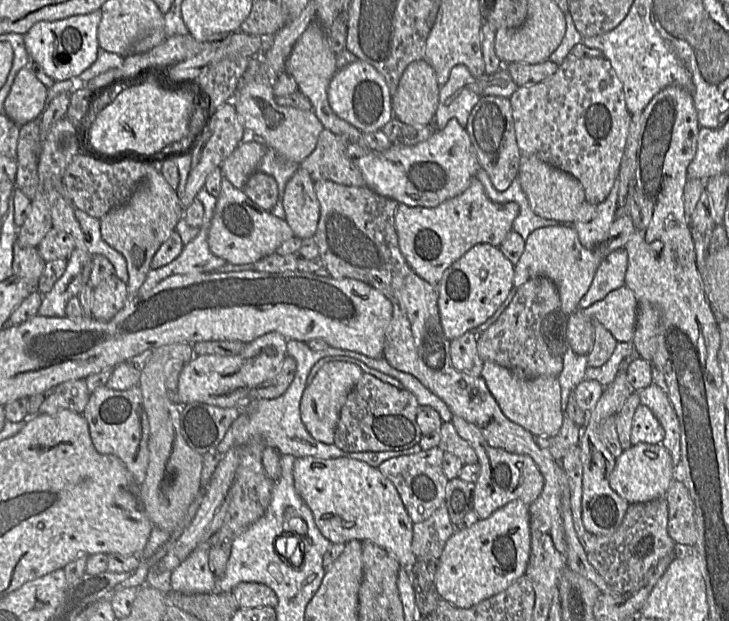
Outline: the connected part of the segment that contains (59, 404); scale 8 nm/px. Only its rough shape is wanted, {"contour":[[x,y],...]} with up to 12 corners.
{"contour":[[85,379],[65,382],[38,415],[82,415],[90,396]]}

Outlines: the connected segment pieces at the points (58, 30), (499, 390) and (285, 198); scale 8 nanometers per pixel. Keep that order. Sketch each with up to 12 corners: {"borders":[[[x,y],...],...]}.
{"borders":[[[101,10],[40,21],[24,35],[54,81],[97,59]],[[484,361],[504,415],[535,437],[564,420],[557,377]],[[299,168],[281,203],[293,234],[314,236],[320,205],[314,179]]]}

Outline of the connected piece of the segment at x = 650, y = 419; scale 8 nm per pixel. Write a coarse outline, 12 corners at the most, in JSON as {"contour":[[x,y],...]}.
{"contour":[[639,405],[630,441],[661,444],[665,431],[653,412]]}

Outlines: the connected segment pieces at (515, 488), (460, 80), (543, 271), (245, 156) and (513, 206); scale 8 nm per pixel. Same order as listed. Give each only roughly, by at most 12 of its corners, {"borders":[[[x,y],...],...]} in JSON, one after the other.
{"borders":[[[459,416],[451,423],[478,456],[479,519],[514,500],[531,505],[544,478],[530,456],[490,446]],[[505,63],[477,78],[465,65],[440,87],[431,123],[442,130],[456,118],[465,128],[486,96],[509,98],[518,86]],[[630,215],[583,247],[569,225],[533,231],[513,287],[544,276],[570,315],[601,262],[634,233]],[[242,141],[222,162],[222,175],[242,189],[265,149]],[[477,177],[437,207],[399,203],[409,266],[438,285],[479,243],[499,247],[519,214]]]}

